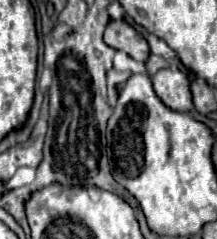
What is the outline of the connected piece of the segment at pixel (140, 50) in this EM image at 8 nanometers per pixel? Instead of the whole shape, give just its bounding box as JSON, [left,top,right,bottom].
[104,20,150,62]

